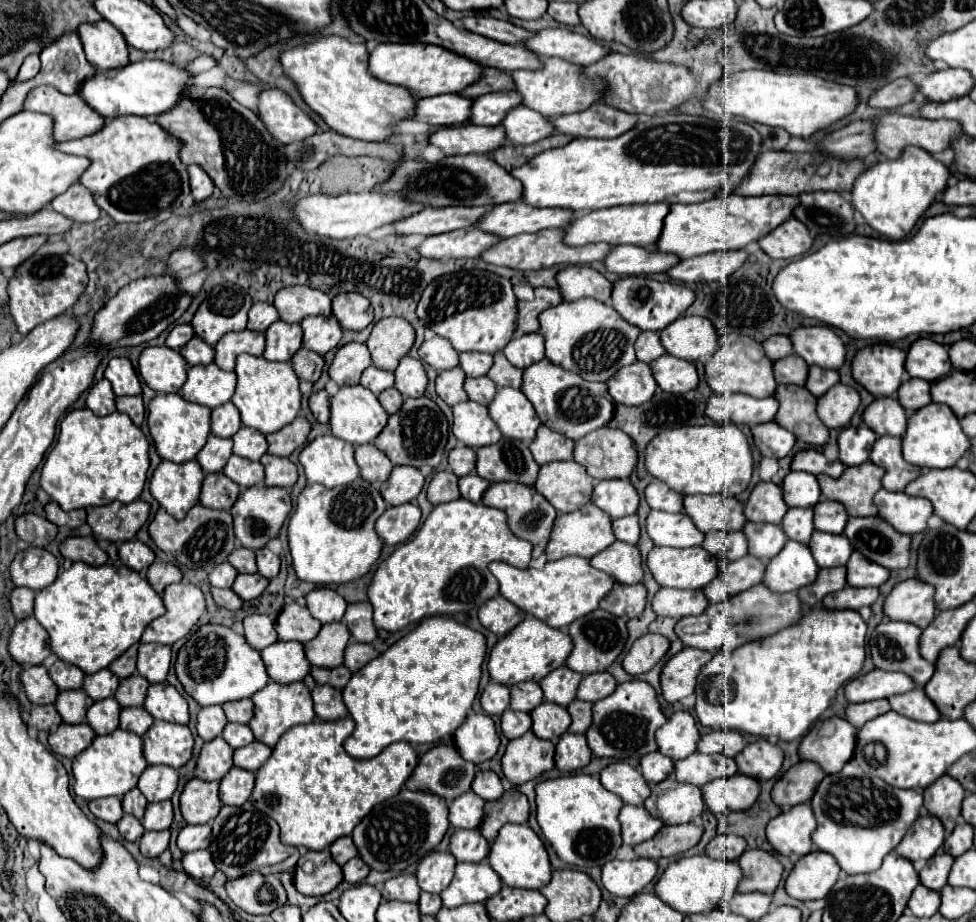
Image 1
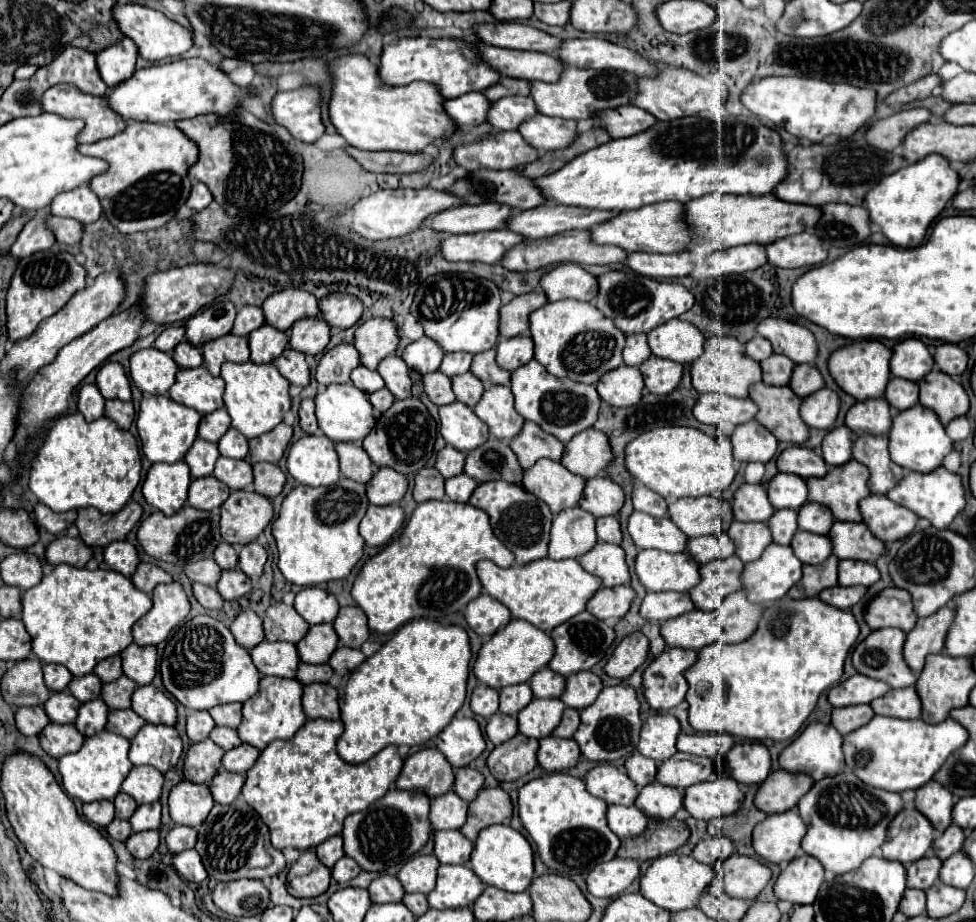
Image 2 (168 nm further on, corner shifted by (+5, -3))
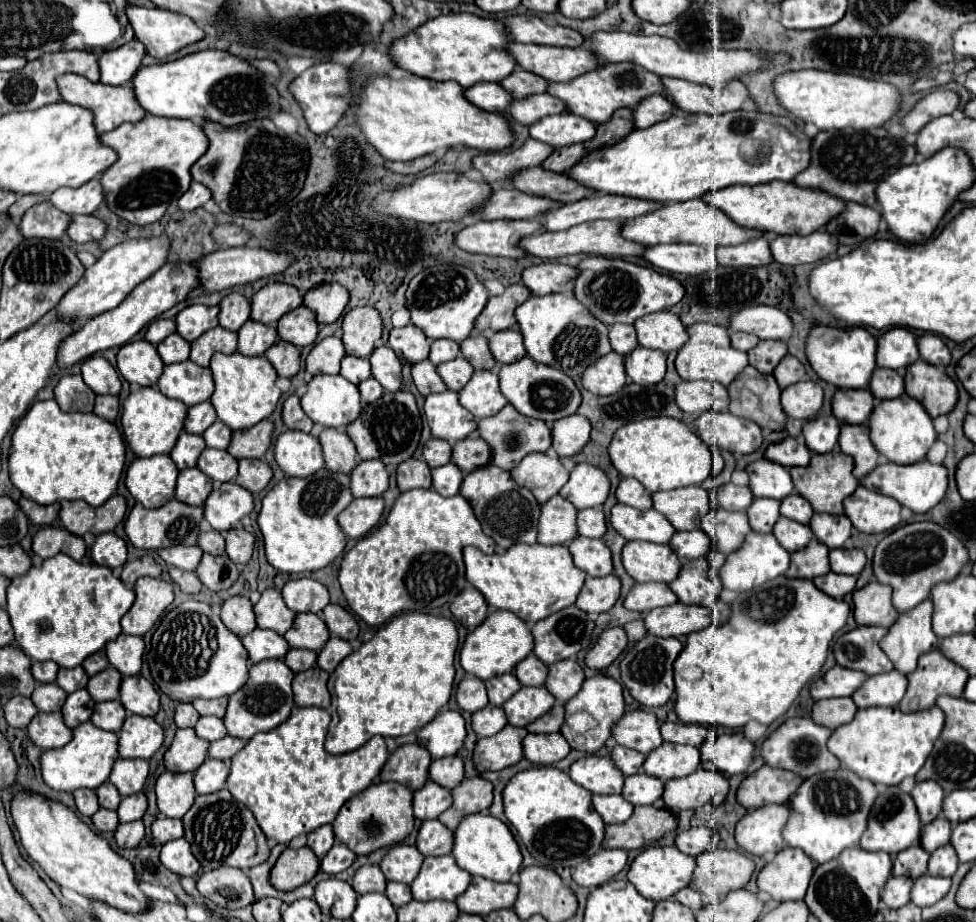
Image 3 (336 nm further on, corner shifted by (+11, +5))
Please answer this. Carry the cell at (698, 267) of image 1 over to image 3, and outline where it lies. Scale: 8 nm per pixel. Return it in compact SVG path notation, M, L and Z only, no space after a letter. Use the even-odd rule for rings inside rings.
M765 235L759 239L753 239L753 241L739 243L739 245L715 247L713 251L715 251L719 263L727 265L727 267L741 267L741 265L761 267L761 265L767 265L773 261Z

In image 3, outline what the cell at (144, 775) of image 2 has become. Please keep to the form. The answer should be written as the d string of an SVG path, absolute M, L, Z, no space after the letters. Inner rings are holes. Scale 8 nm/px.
M117 759L109 781L123 797L139 793L147 781L149 763L145 759Z

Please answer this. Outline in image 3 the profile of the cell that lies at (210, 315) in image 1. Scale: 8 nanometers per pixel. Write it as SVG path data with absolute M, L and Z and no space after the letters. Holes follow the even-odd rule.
M189 305L183 311L179 311L175 323L177 323L177 333L191 343L211 327L219 325L219 307Z

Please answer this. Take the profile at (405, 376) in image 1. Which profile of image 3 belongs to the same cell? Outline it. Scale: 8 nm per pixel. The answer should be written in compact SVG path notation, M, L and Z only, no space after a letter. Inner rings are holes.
M377 347L371 357L371 371L373 377L383 385L385 391L397 391L401 387L401 361L399 357L393 353L391 347Z

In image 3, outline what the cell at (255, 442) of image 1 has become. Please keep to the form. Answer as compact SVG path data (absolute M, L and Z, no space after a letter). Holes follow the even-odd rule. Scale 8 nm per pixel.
M215 421L205 433L203 439L207 443L207 447L215 447L215 449L227 449L231 443L231 435L233 431L229 427L225 427L225 423Z

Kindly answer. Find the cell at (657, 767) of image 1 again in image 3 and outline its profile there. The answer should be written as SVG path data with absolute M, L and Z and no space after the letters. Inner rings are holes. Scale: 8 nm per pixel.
M615 745L611 749L611 759L613 763L617 765L617 769L623 773L623 775L637 775L645 763L645 755L643 753L637 753L633 749L627 749L623 745Z

